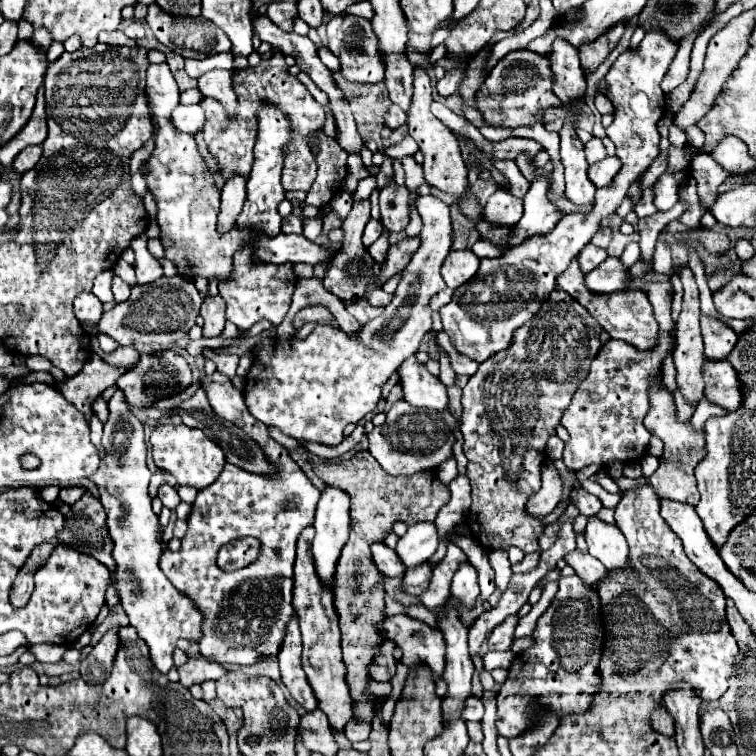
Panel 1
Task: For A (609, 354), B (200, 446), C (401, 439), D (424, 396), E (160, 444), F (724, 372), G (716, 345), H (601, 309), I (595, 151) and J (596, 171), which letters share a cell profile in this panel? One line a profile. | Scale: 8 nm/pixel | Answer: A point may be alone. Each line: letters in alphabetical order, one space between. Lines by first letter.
A
B E
C
D
F
G
H
I
J

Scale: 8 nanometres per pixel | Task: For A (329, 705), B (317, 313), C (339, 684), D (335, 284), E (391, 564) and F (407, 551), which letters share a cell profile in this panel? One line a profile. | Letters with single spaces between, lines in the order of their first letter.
A C
B
D
E
F

